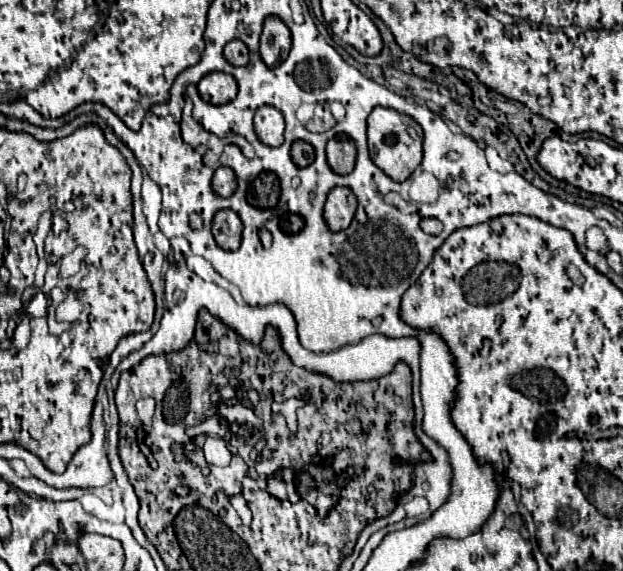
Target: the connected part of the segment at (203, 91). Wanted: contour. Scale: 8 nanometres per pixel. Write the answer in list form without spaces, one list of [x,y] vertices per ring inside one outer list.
[[[210,72],[198,82],[198,92],[204,102],[210,104],[226,104],[236,98],[238,82],[232,74],[226,72]]]

